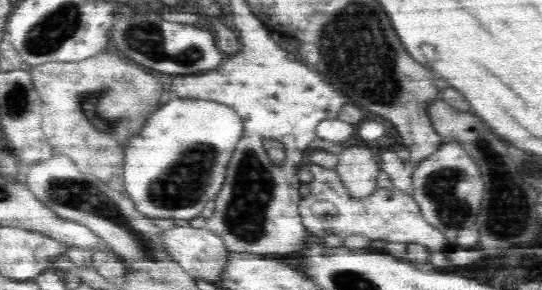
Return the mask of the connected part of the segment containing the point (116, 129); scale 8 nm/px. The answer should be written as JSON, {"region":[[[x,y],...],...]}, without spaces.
{"region":[[[98,52],[86,60],[74,62],[46,62],[29,70],[35,90],[38,91],[42,115],[41,127],[56,154],[72,159],[84,174],[91,174],[116,192],[123,190],[123,153],[134,132],[146,124],[146,116],[160,108],[164,84],[142,66],[118,58],[116,52]]]}

